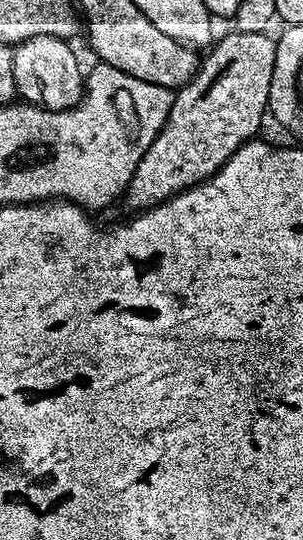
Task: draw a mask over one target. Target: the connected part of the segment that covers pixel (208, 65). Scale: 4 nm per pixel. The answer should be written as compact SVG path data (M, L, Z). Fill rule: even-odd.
M231 30L219 45L216 43L210 49L212 52L208 56L202 57L198 72L188 84L174 93L175 101L169 110L165 126L157 134L153 146L149 146L149 150L141 158L129 182L125 201L127 200L129 207L135 208L131 210L146 210L156 204L162 204L164 200L170 200L186 188L210 180L225 166L225 162L229 162L233 153L260 135L259 127L263 124L263 116L265 120L268 115L269 90L277 58L276 43L276 37L271 37L267 32Z

